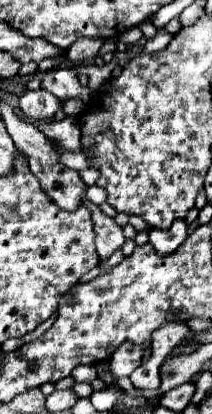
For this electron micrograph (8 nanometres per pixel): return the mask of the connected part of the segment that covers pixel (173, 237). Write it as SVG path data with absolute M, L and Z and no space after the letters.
M180 219L176 223L172 223L172 227L168 231L150 229L150 243L158 255L170 255L184 243L186 237L188 237L188 227Z

